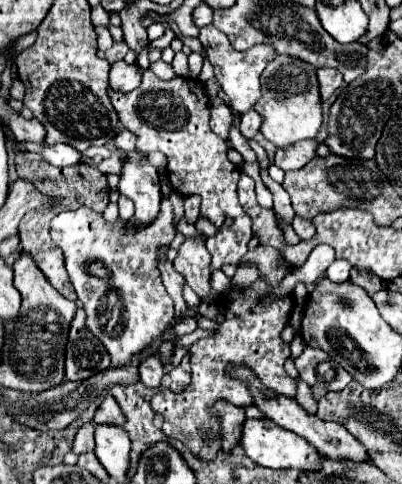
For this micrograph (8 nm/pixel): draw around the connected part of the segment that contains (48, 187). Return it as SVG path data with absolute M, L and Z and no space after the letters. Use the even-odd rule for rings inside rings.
M21 152L17 154L17 174L23 180L29 180L41 194L49 194L49 196L61 196L69 208L79 208L79 206L87 206L91 210L95 210L97 214L103 214L103 210L109 204L109 184L105 174L101 174L97 168L77 162L73 166L65 166L65 168L57 168L51 166L43 160L39 162L29 162L21 156Z

